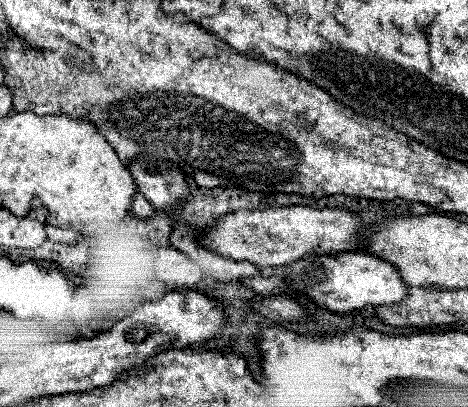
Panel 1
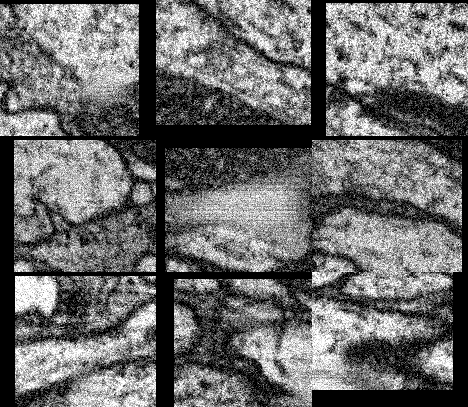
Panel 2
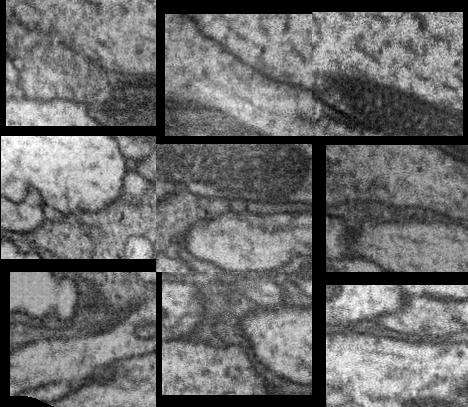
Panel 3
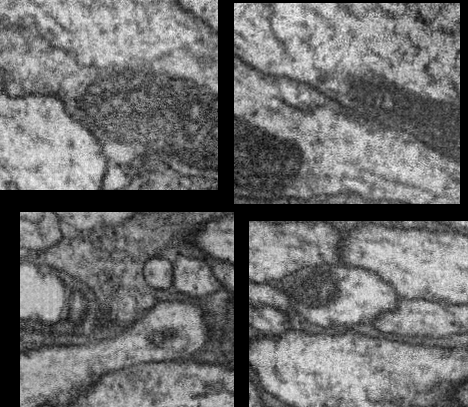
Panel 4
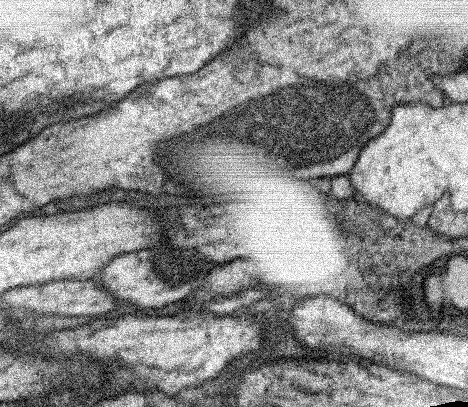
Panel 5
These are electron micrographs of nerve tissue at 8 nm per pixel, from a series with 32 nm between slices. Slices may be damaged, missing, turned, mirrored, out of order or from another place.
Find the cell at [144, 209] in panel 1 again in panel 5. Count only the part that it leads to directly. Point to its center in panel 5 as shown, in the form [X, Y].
[341, 188]

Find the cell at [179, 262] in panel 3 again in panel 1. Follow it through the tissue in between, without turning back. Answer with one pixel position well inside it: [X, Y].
[173, 268]

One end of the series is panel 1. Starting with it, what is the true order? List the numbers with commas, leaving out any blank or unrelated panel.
1, 3, 4, 2, 5

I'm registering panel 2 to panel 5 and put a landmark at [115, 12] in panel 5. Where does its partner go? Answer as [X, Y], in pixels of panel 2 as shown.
[365, 15]

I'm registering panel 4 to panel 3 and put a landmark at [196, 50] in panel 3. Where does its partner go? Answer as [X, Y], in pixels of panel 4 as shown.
[172, 23]

